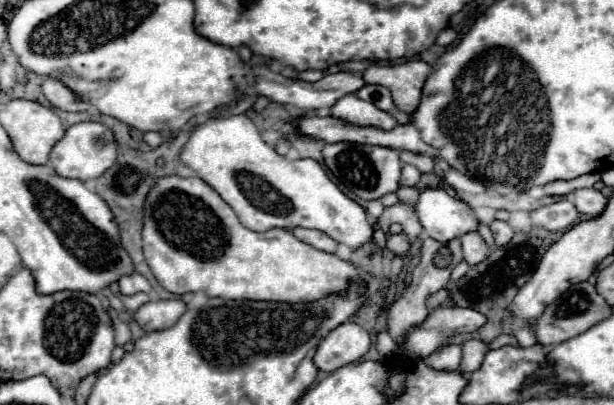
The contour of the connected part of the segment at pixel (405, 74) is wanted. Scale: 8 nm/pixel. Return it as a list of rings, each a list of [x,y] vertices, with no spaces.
[[[404,61],[396,65],[370,65],[362,77],[366,83],[376,83],[392,91],[394,105],[412,115],[420,103],[422,85],[430,75],[430,65],[424,61]]]

